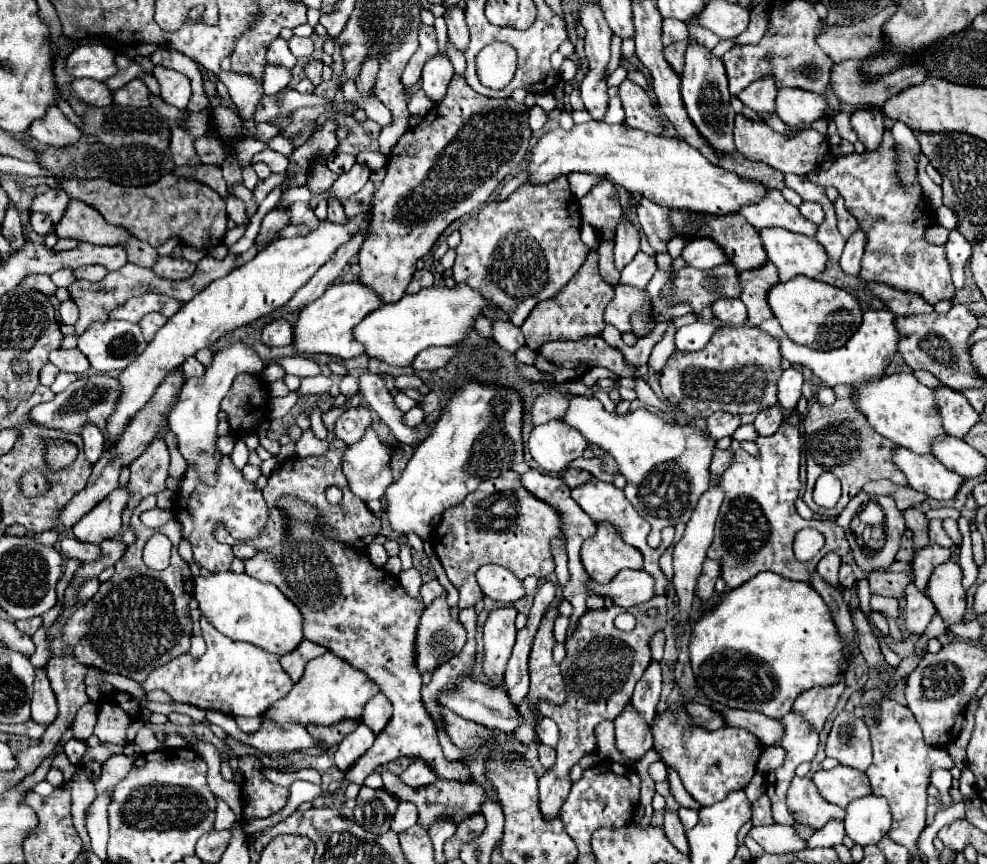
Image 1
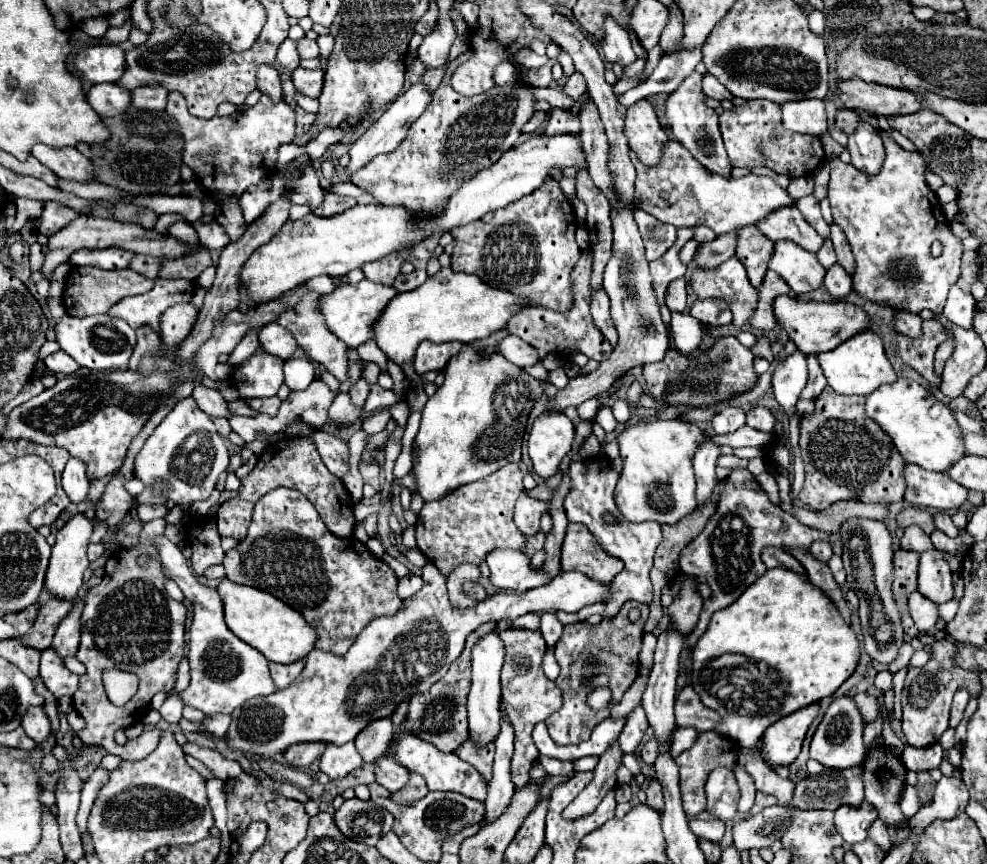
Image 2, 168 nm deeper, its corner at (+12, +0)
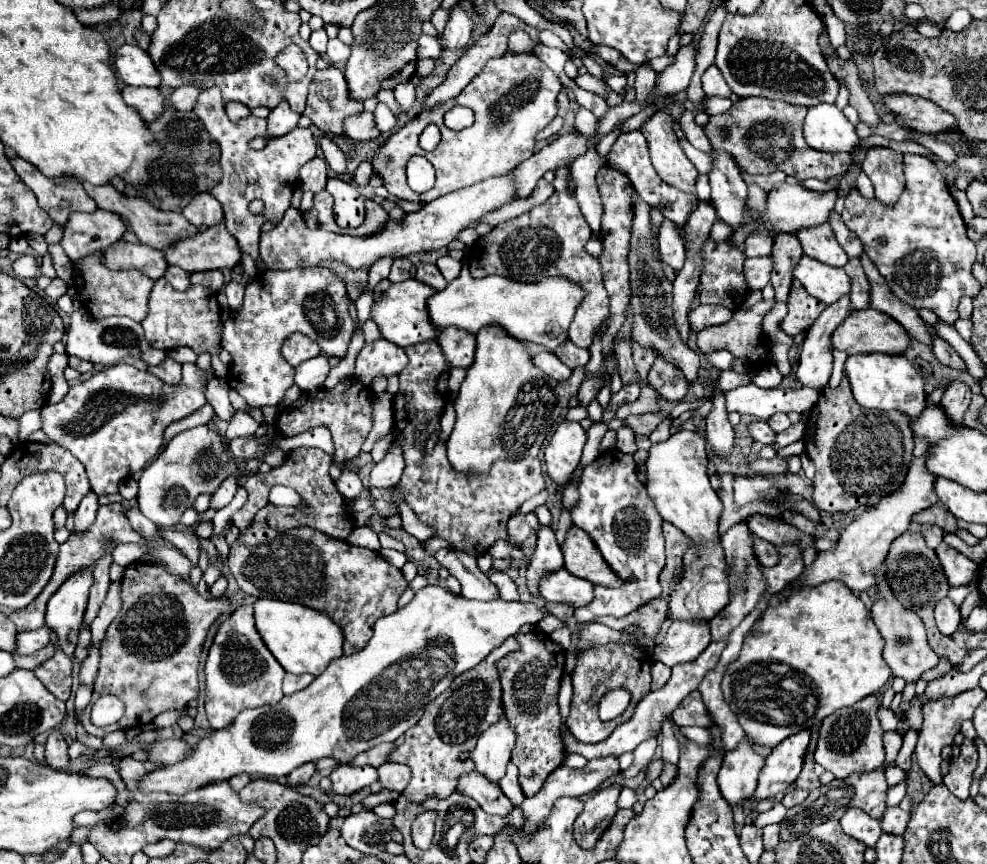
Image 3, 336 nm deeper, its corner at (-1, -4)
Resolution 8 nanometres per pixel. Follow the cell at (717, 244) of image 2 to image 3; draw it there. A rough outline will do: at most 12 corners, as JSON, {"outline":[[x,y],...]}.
{"outline":[[755,232],[745,240],[747,256],[769,256],[771,232]]}

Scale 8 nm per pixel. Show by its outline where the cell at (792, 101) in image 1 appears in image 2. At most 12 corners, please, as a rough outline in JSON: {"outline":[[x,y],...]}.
{"outline":[[824,100],[780,104],[782,126],[790,132],[826,132]]}

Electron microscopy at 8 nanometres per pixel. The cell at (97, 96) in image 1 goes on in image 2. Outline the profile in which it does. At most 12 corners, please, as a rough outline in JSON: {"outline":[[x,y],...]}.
{"outline":[[94,84],[86,92],[98,116],[126,112],[130,92],[118,84]]}

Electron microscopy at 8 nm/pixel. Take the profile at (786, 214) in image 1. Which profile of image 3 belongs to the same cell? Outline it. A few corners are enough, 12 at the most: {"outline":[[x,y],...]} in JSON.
{"outline":[[829,224],[795,232],[805,254],[843,268],[849,260]]}

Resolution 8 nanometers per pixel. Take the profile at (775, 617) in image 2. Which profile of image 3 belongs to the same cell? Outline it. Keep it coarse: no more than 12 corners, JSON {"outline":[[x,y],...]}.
{"outline":[[843,582],[775,594],[721,690],[775,748],[891,678]]}

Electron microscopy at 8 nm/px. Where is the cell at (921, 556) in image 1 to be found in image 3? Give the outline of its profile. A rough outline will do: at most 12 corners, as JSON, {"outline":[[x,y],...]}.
{"outline":[[923,526],[927,546],[935,548],[943,540],[939,526]]}

